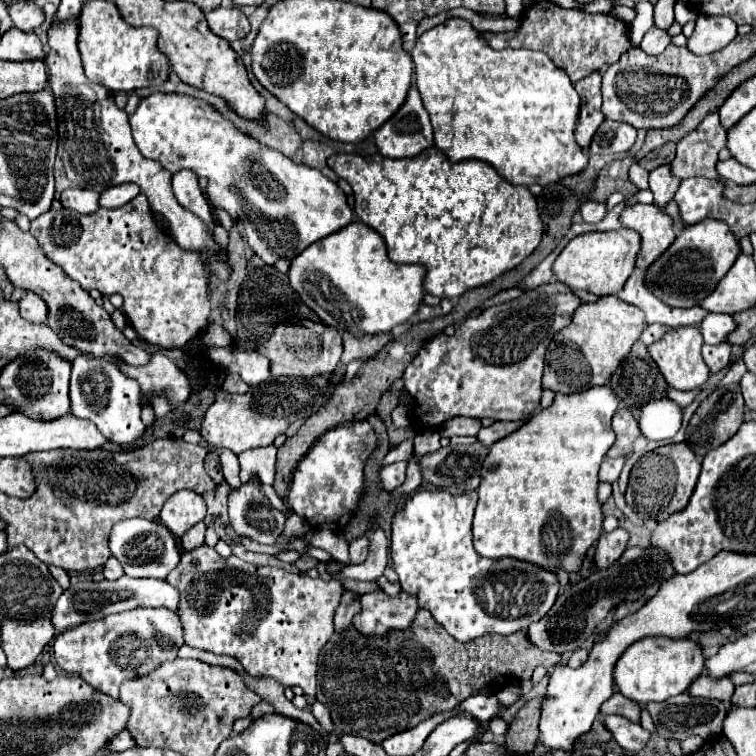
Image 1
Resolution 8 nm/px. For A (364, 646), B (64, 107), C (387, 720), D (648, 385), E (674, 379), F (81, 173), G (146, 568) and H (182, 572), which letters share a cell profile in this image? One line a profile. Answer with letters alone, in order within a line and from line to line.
A C
B F
D
E
G
H

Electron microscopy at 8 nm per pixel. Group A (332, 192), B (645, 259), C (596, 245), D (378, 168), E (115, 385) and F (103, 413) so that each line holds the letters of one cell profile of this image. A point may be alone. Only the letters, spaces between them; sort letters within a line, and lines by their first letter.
A
B
C
D
E F

